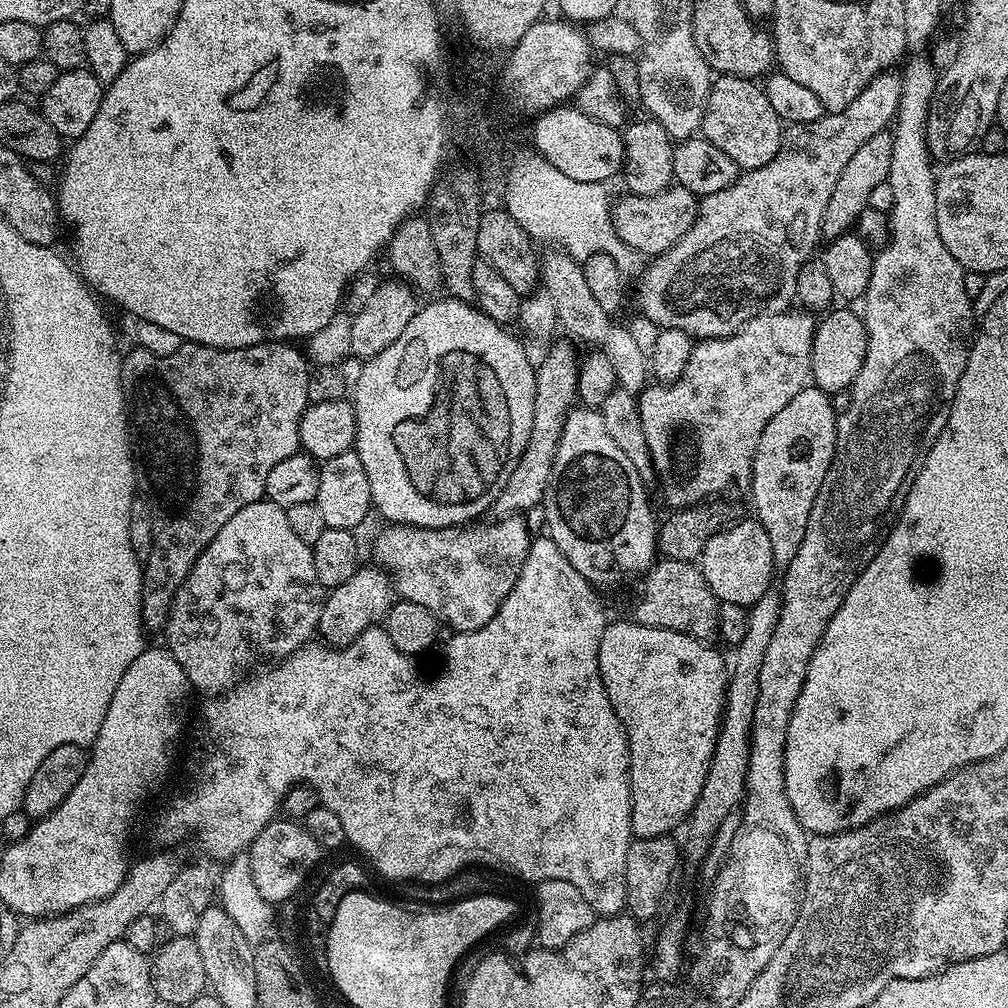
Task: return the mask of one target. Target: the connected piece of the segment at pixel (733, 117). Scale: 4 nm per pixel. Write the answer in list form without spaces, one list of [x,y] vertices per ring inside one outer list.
[[[717,75],[704,107],[703,139],[709,140],[722,154],[734,158],[742,170],[766,166],[774,154],[778,154],[782,139],[782,121],[774,114],[770,98],[755,79],[742,76]]]

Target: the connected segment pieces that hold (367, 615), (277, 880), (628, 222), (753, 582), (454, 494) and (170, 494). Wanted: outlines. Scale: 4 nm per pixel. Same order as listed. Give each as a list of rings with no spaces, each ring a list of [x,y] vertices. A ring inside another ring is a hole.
[[[361,566],[342,586],[331,589],[324,597],[320,615],[319,635],[328,646],[343,646],[354,642],[367,628],[375,628],[383,621],[384,615],[392,609],[394,589],[390,577],[379,566]]]
[[[273,818],[258,837],[260,840],[254,838],[254,842],[246,849],[248,861],[256,870],[256,884],[259,884],[264,896],[272,899],[287,896],[288,892],[296,896],[301,891],[300,887],[303,886],[308,871],[320,860],[320,844],[310,838],[303,823],[283,818]]]
[[[669,186],[664,192],[650,194],[649,196],[635,196],[624,194],[612,206],[612,221],[618,238],[626,246],[630,246],[635,252],[645,258],[660,256],[670,246],[674,246],[694,226],[698,197],[690,190],[679,186]]]
[[[741,518],[713,534],[706,542],[706,550],[700,556],[698,567],[717,601],[726,604],[751,606],[774,584],[770,538],[766,538],[766,530],[762,530],[760,521],[755,518]]]
[[[443,298],[444,300],[436,300],[433,304],[421,307],[415,314],[414,318],[410,318],[410,326],[406,326],[406,330],[402,330],[402,334],[398,334],[398,338],[394,342],[390,342],[390,346],[386,346],[386,350],[382,350],[382,354],[372,357],[371,360],[363,361],[364,369],[360,372],[360,377],[354,380],[354,391],[350,396],[350,403],[356,411],[357,432],[354,450],[358,454],[358,458],[362,458],[362,466],[366,469],[366,478],[370,478],[370,494],[372,495],[372,503],[375,511],[381,512],[385,516],[389,525],[394,524],[412,524],[416,528],[455,528],[457,526],[467,525],[469,522],[475,521],[483,512],[487,513],[492,507],[492,503],[498,498],[498,494],[502,494],[502,490],[506,486],[506,478],[510,478],[510,474],[514,474],[514,466],[518,466],[518,462],[522,458],[522,450],[526,450],[526,442],[530,438],[530,430],[534,422],[534,390],[536,389],[536,370],[534,360],[528,357],[528,352],[511,336],[509,329],[505,325],[494,322],[486,313],[480,311],[479,307],[473,306],[471,303],[453,298]]]
[[[187,342],[179,345],[173,352],[168,352],[165,356],[159,356],[156,352],[151,352],[148,348],[136,348],[132,353],[125,355],[120,361],[120,377],[124,387],[124,398],[128,401],[130,420],[133,425],[148,424],[134,440],[138,449],[138,468],[142,473],[142,496],[147,500],[150,508],[150,518],[153,519],[153,548],[147,560],[143,561],[144,585],[142,586],[142,620],[144,627],[149,633],[163,633],[168,624],[170,606],[174,602],[174,594],[186,582],[190,570],[196,565],[196,559],[214,542],[214,534],[242,510],[242,506],[250,506],[250,502],[258,502],[265,499],[266,477],[270,475],[270,470],[282,462],[282,458],[290,458],[295,452],[301,451],[299,438],[299,424],[305,410],[310,405],[308,398],[308,374],[310,371],[309,361],[305,353],[300,352],[299,347],[288,342],[273,342],[270,344],[255,344],[245,348],[211,348],[205,344],[190,344]]]

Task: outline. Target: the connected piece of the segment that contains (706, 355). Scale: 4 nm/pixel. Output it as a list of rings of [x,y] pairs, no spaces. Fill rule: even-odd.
[[[792,311],[763,312],[760,316],[750,318],[734,334],[693,343],[692,353],[679,378],[667,382],[649,383],[644,391],[639,394],[642,434],[646,434],[646,446],[650,450],[650,458],[652,459],[652,471],[658,480],[660,476],[660,492],[664,495],[665,502],[669,504],[669,509],[690,508],[693,504],[703,504],[713,498],[723,497],[720,495],[727,488],[734,487],[739,480],[747,481],[752,475],[752,459],[756,453],[758,438],[762,438],[762,430],[766,430],[770,418],[774,418],[774,414],[778,414],[778,410],[782,410],[782,406],[786,406],[786,402],[790,402],[790,398],[794,398],[794,394],[798,394],[802,389],[809,387],[812,378],[812,339],[816,333],[817,321],[811,311]]]

